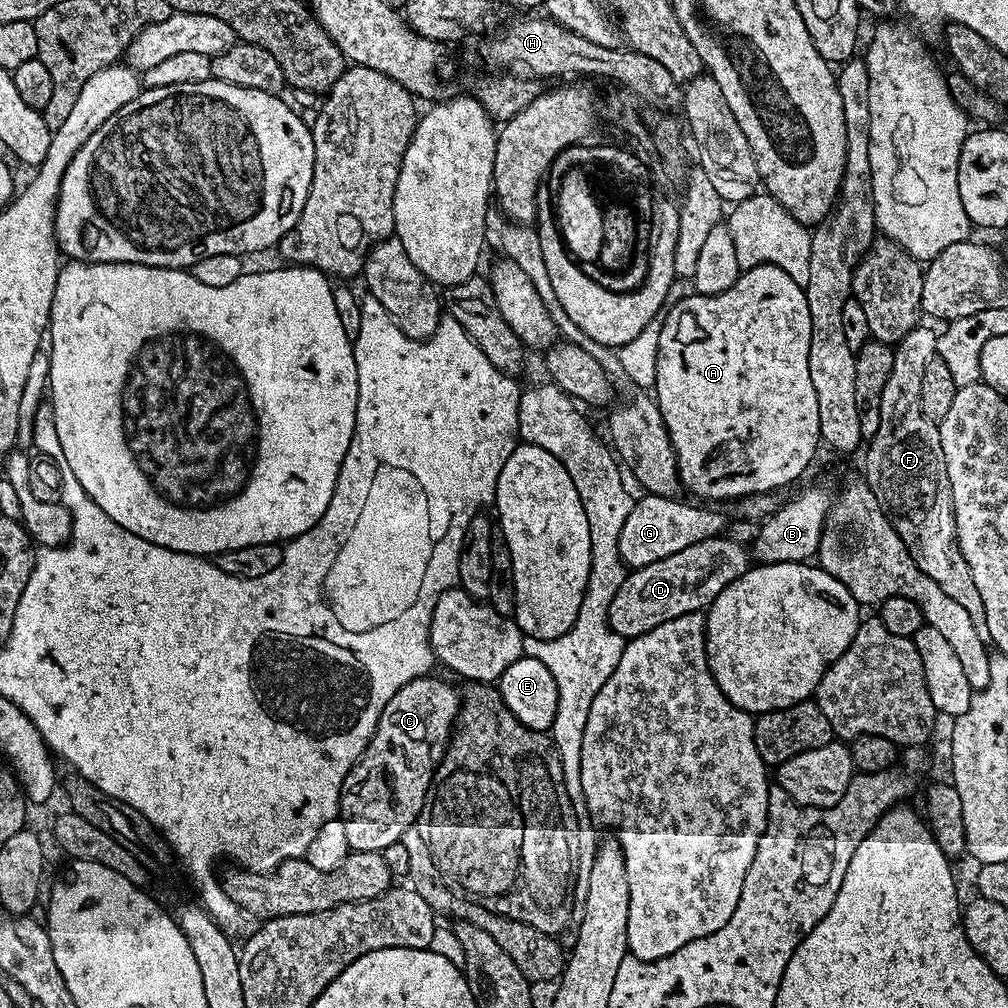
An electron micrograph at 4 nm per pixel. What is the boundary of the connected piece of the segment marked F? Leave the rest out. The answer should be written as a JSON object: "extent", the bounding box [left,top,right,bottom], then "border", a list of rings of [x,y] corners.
{"extent":[862,326,990,641],"border":[[[917,326],[894,345],[894,366],[886,378],[886,386],[882,386],[882,406],[878,430],[867,441],[868,453],[864,456],[864,472],[862,478],[874,490],[874,498],[882,506],[888,521],[898,530],[898,538],[906,546],[910,558],[926,574],[926,578],[934,578],[946,598],[954,598],[970,614],[970,622],[974,622],[974,630],[978,630],[978,638],[990,641],[990,630],[986,626],[986,610],[982,606],[982,594],[978,594],[978,586],[974,586],[974,574],[970,574],[970,566],[966,566],[966,558],[962,558],[962,550],[956,541],[956,519],[954,518],[954,502],[950,490],[950,478],[946,474],[946,462],[942,454],[940,429],[933,421],[924,417],[920,408],[922,398],[922,370],[926,370],[926,362],[937,355],[935,328]]]}

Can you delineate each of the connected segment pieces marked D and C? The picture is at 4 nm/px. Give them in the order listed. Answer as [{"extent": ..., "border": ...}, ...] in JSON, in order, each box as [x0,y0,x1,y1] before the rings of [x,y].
[{"extent":[608,535,749,638],"border":[[[727,535],[694,542],[694,546],[678,550],[678,554],[631,569],[625,575],[618,594],[614,594],[614,602],[610,602],[608,625],[619,636],[631,638],[654,630],[654,626],[662,626],[662,622],[670,622],[670,618],[704,612],[714,598],[718,598],[718,594],[722,594],[722,590],[733,584],[749,567],[749,549],[728,539]]]},{"extent":[338,674,460,852],"border":[[[436,674],[420,676],[412,680],[382,710],[378,726],[364,747],[364,752],[355,766],[346,774],[340,791],[340,810],[338,818],[346,830],[346,842],[354,852],[383,852],[386,846],[399,844],[404,839],[404,831],[413,827],[420,818],[420,811],[432,781],[433,771],[438,758],[443,756],[444,749],[454,731],[456,715],[460,713],[460,692],[452,689]]]}]

